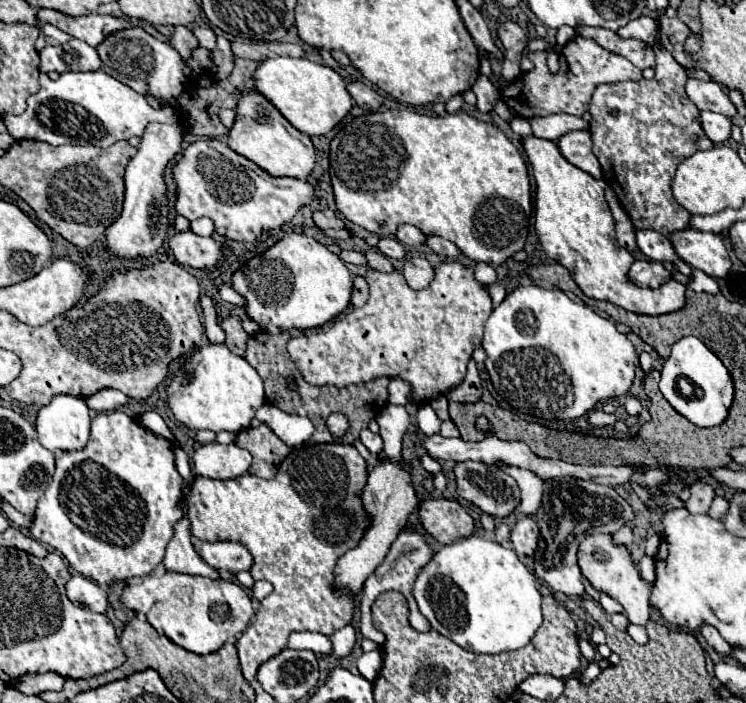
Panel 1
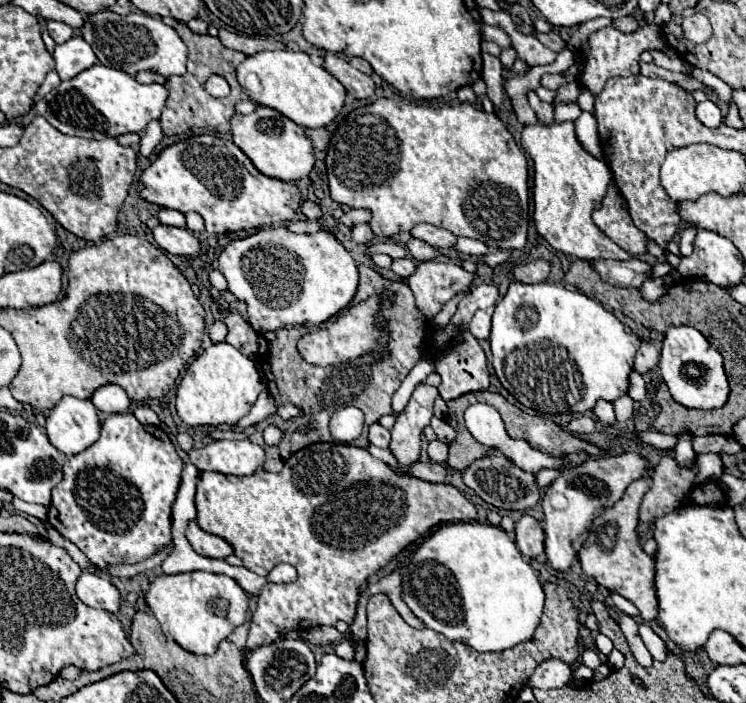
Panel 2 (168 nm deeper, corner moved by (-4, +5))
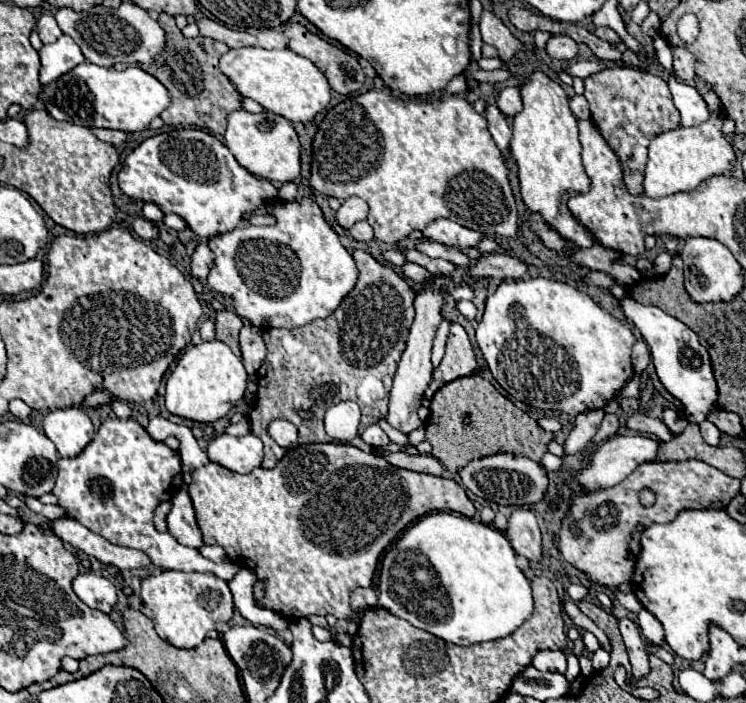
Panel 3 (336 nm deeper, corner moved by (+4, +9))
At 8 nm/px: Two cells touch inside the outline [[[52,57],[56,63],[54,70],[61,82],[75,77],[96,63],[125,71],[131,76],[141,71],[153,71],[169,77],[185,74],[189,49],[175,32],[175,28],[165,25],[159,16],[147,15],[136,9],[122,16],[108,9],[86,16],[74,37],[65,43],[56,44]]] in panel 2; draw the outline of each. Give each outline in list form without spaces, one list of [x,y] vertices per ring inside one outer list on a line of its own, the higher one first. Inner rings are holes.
[[[109,9],[103,10],[86,16],[77,33],[93,48],[98,63],[125,71],[131,76],[141,71],[153,71],[165,77],[183,76],[187,70],[187,45],[175,32],[175,28],[165,25],[159,16],[147,15],[136,9],[125,16],[117,15]]]
[[[78,33],[65,43],[56,44],[52,57],[56,63],[54,70],[57,71],[61,82],[98,63],[93,48]]]

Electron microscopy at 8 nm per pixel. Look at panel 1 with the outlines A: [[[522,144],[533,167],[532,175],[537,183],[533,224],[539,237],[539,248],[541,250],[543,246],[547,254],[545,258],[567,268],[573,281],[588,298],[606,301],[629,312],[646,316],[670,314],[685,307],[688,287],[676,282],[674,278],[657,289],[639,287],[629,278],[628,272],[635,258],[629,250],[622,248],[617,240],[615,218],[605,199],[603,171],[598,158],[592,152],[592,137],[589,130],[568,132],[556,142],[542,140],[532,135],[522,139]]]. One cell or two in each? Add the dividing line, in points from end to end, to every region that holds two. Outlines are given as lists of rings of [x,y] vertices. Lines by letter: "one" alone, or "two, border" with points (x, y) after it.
A: two, border (556, 142), (558, 151), (572, 165), (576, 165), (597, 179), (602, 179)

